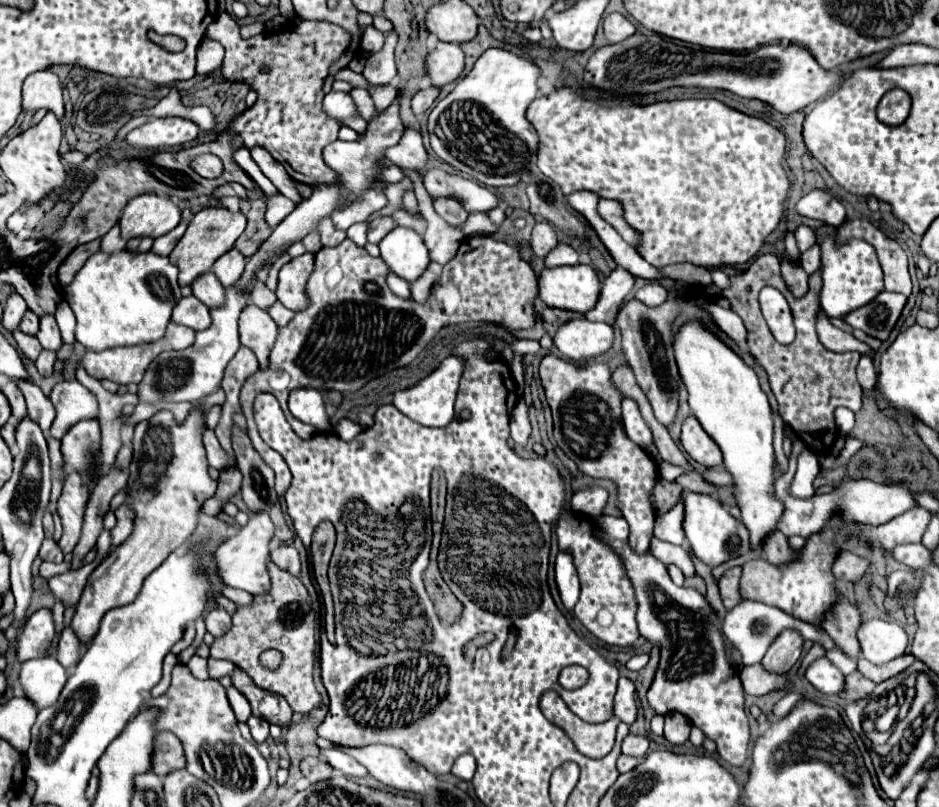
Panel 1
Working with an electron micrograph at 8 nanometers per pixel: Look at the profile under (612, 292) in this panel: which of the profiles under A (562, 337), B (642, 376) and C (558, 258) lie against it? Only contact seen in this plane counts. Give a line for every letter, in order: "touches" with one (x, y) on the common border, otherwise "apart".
A: touches (597, 321)
B: touches (621, 307)
C: apart

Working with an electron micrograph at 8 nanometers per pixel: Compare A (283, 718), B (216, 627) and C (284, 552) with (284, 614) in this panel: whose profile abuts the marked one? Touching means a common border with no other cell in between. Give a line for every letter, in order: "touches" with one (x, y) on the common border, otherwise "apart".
A: touches (288, 704)
B: touches (227, 631)
C: touches (283, 569)

